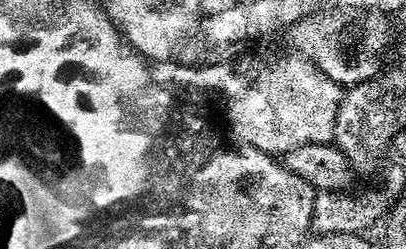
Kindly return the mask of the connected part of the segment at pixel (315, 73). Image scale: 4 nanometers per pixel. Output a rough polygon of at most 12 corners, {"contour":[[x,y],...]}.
{"contour":[[281,57],[234,101],[229,129],[274,155],[330,144],[342,86]]}

